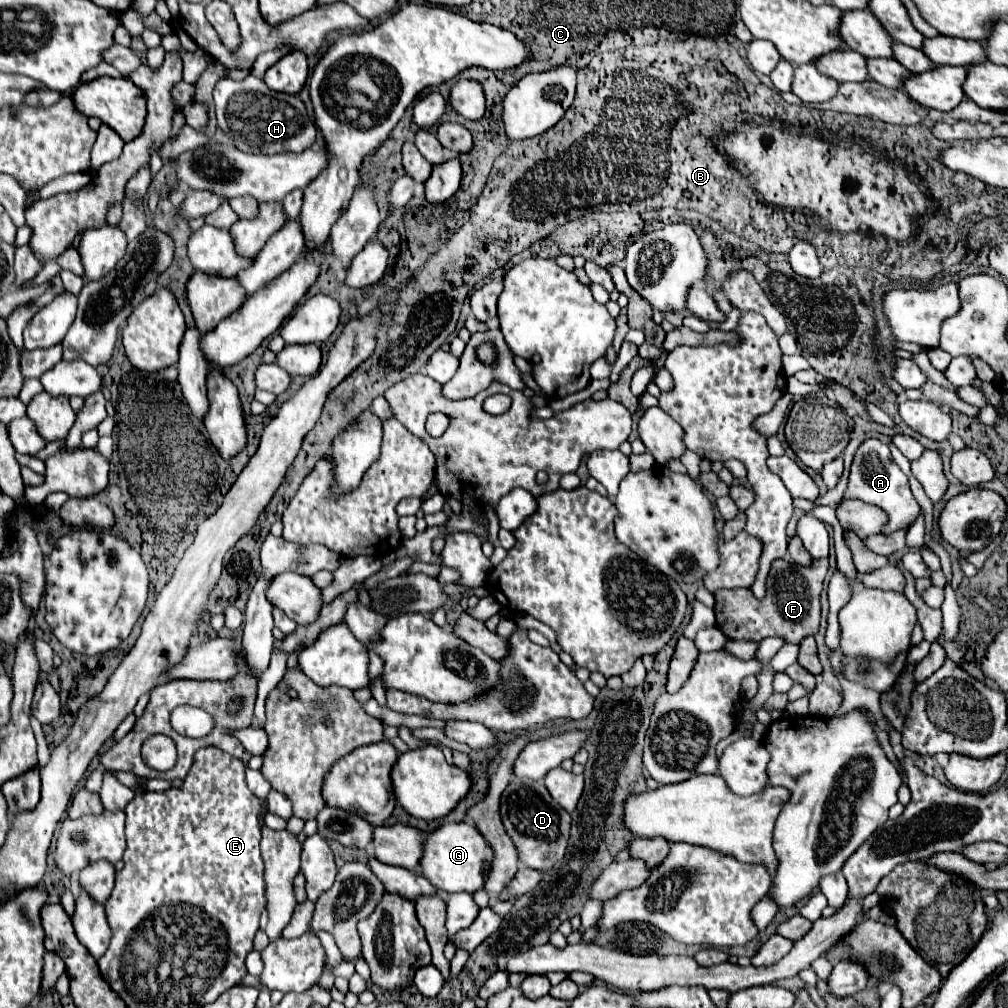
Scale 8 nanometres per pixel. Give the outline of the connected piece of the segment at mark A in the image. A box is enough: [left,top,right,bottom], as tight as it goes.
[843,438,920,534]

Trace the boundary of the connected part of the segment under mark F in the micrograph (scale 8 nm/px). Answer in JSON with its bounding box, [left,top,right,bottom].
[715,558,827,644]

